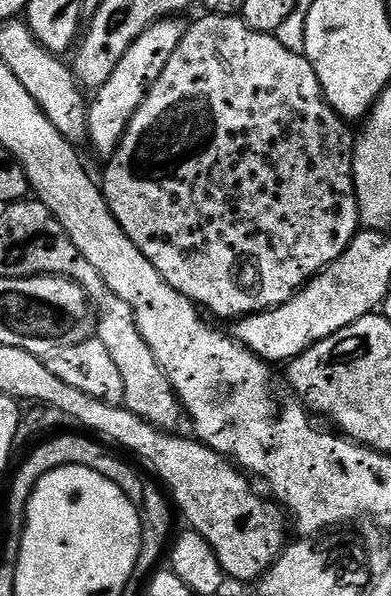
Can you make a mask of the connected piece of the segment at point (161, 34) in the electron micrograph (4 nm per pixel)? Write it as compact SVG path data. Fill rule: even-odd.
M183 17L155 20L141 37L137 37L137 41L133 41L133 45L129 45L125 57L117 61L113 77L94 92L95 99L93 95L87 108L87 143L100 155L100 160L106 161L115 154L133 113L137 113L157 77L165 73L165 65L169 65L169 57L175 55L177 45L181 45L186 37L188 26L188 20L183 20Z

